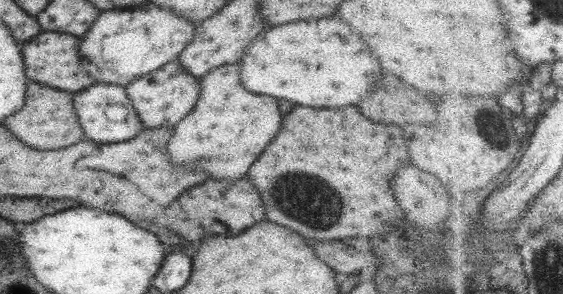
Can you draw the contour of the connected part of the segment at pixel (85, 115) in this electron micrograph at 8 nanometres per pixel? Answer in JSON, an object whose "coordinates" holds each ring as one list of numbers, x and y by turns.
{"coordinates":[[96,82,74,94,74,111,84,131,84,137,96,143,118,143,118,141,128,141,140,133,144,127,124,93,123,87]]}

